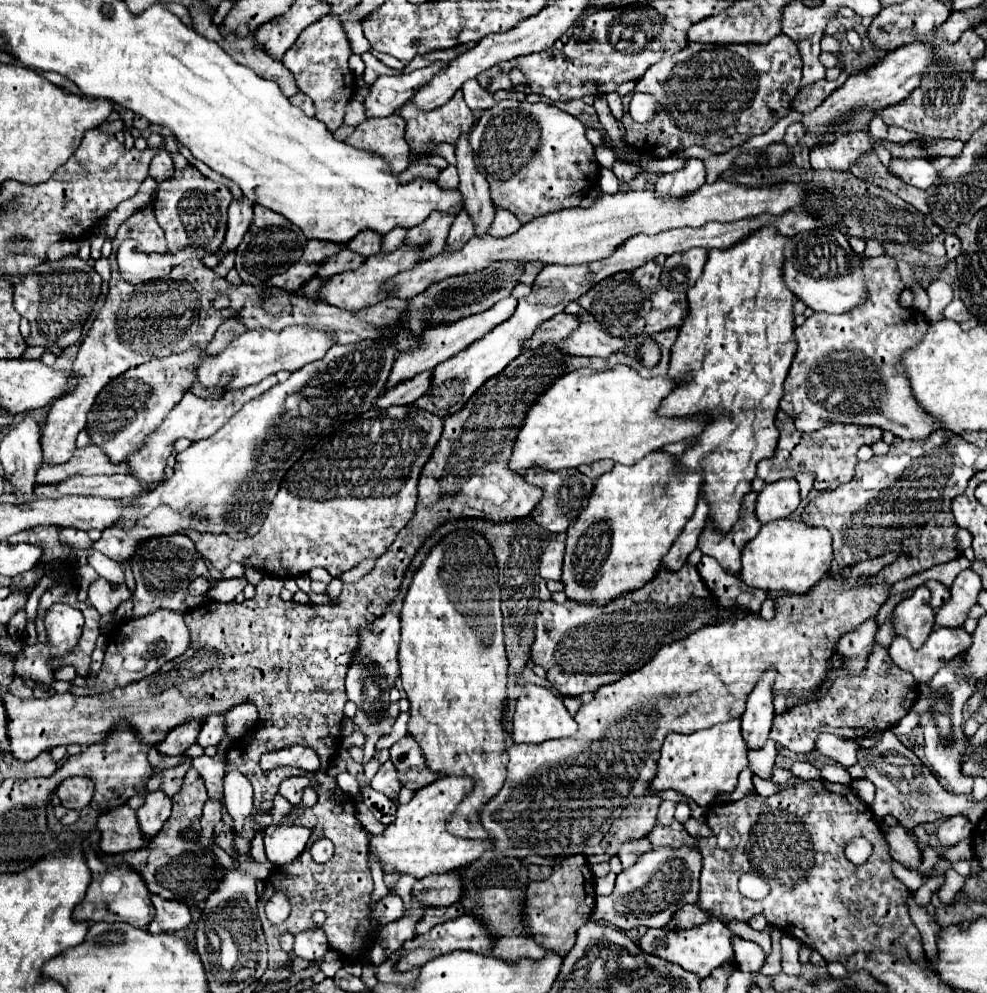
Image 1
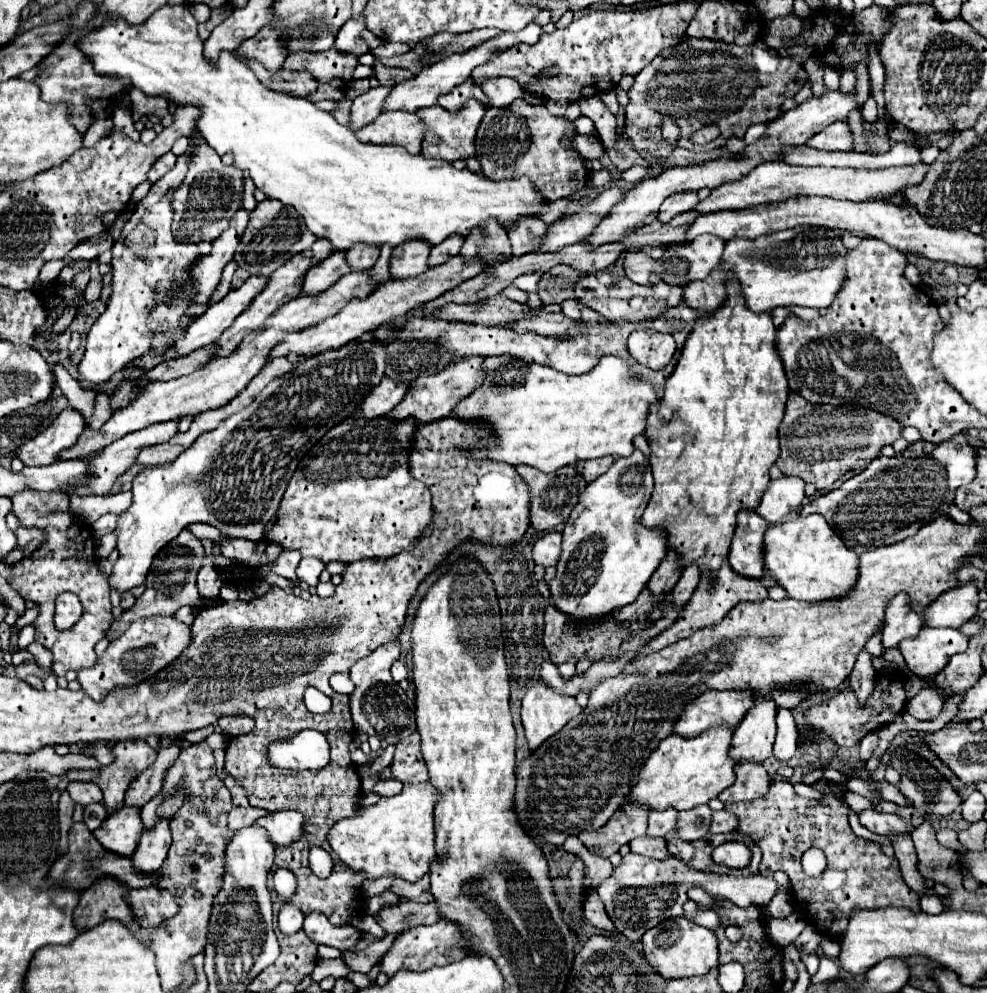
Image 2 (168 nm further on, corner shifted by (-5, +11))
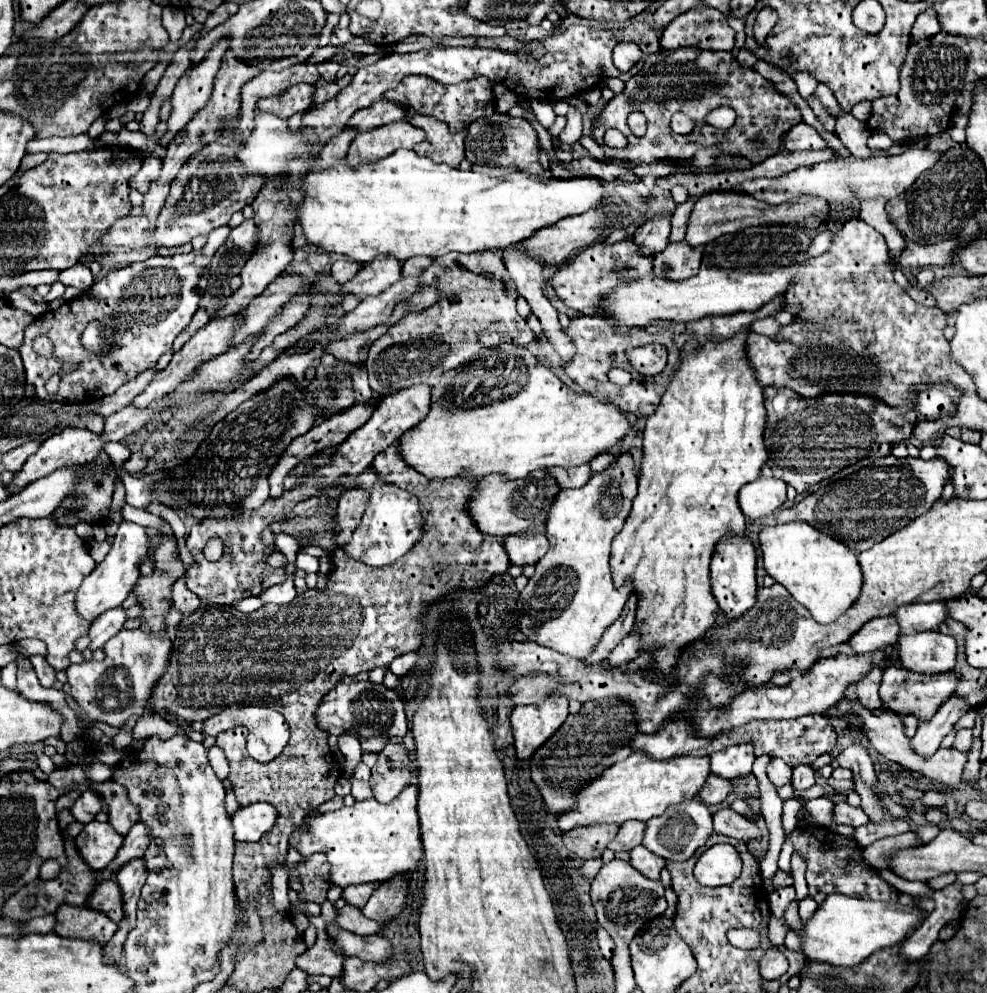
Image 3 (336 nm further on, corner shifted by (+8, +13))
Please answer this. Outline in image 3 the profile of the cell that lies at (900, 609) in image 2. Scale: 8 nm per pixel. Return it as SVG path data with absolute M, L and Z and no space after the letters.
M885 616L879 620L869 620L851 640L849 644L857 654L869 654L875 650L885 650L895 646L899 638L899 624L895 616Z

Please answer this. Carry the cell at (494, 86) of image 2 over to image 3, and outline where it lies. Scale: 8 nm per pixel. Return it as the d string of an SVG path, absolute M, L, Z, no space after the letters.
M505 90L503 94L495 94L495 100L497 100L499 112L509 112L517 104L517 94L511 90Z

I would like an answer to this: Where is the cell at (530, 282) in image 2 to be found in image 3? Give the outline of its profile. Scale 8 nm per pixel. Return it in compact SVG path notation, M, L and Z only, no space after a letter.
M509 244L507 248L503 248L501 254L503 254L503 262L505 262L505 266L507 266L509 276L511 276L511 280L513 280L515 286L517 286L517 292L529 302L533 314L539 318L539 322L541 322L545 334L547 334L549 340L553 342L553 348L559 352L559 356L561 356L563 360L571 360L571 356L575 354L575 346L571 344L571 340L567 340L567 334L563 332L561 324L559 324L559 320L557 320L557 310L549 304L549 300L547 300L545 294L543 294L543 292L545 292L545 284L547 284L547 280L545 280L545 266L543 266L539 260L535 260L533 256L527 256L527 252L525 252L519 244Z

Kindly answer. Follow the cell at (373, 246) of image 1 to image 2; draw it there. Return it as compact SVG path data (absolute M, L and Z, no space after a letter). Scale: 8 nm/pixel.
M360 244L346 252L350 270L370 270L370 268L376 264L378 256L380 256L380 250L378 250L378 248L360 246Z

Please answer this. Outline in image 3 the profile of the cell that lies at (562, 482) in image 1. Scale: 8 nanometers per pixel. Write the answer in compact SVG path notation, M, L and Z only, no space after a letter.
M547 470L531 472L523 480L509 480L503 474L489 474L481 478L471 498L469 510L477 528L485 534L509 536L509 534L521 534L521 532L543 532L551 504L559 494L559 490L561 488L557 480L553 480Z

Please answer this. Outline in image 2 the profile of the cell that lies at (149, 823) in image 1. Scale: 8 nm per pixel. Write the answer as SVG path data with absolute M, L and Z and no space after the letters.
M160 820L156 828L144 830L138 850L132 856L132 862L136 862L136 870L144 870L144 874L156 874L168 854L170 842L172 838L168 820Z

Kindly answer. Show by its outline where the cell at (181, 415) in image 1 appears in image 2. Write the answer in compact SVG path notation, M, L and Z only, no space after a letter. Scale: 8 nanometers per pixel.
M172 420L172 422L154 424L154 426L148 426L144 430L126 434L124 438L112 442L110 446L106 446L102 452L98 452L94 458L88 460L88 466L92 464L92 474L94 474L92 482L88 482L88 486L76 486L76 490L72 490L72 496L106 496L106 494L110 494L110 488L114 486L114 482L134 466L142 448L168 442L176 432L178 432L178 420Z

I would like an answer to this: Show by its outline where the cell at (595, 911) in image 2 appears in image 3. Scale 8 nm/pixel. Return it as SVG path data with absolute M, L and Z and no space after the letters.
M602 927L597 928L596 934L601 953L607 958L607 960L611 960L611 956L614 954L613 949L615 948L613 939Z

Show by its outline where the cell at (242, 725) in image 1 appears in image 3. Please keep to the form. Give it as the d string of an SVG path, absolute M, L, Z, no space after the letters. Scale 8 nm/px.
M237 706L237 708L223 708L219 714L207 718L203 722L203 734L209 736L217 736L221 732L225 732L227 728L233 726L245 726L249 730L249 747L246 747L249 755L259 762L269 762L273 758L277 758L281 754L281 750L285 748L287 740L289 740L289 726L285 722L285 718L269 708L269 706Z

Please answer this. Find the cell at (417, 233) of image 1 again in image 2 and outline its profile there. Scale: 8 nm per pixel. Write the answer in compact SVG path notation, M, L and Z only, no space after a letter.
M410 240L410 242L400 244L398 248L392 250L392 256L390 256L390 278L412 278L416 274L422 274L424 270L428 270L426 266L428 254L430 254L430 246L426 242Z

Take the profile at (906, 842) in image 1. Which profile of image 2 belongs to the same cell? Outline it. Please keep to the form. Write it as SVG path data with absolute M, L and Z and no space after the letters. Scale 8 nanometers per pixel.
M862 810L858 816L860 816L864 828L868 828L870 832L882 834L882 836L888 836L890 830L896 832L896 834L904 834L904 832L910 830L908 824L896 814L882 814L882 812L876 812L876 810Z

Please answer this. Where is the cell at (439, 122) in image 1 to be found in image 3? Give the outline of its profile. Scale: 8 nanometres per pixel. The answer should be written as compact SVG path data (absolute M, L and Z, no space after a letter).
M413 114L409 122L413 126L423 128L427 134L427 140L415 146L419 154L431 156L431 160L443 162L451 168L459 166L459 162L465 158L465 152L463 152L463 140L467 136L465 128L459 132L451 132L445 122L425 114Z

